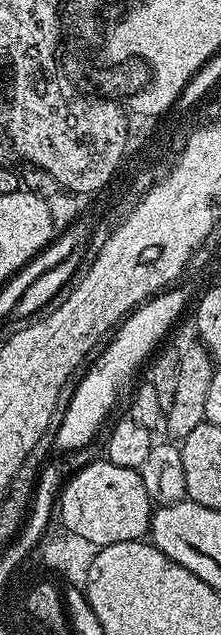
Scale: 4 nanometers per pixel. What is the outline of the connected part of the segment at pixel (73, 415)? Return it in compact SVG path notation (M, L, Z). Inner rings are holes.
M179 286L165 289L157 295L153 295L152 298L141 303L121 321L121 324L113 333L113 336L115 336L112 342L110 340L105 345L105 348L107 348L101 354L101 359L85 374L68 406L65 405L64 417L57 423L55 429L54 445L57 451L78 450L86 447L93 440L118 396L129 385L129 388L133 385L132 380L138 368L145 365L145 362L157 349L158 340L165 336L185 308L186 302L191 298L191 288Z

